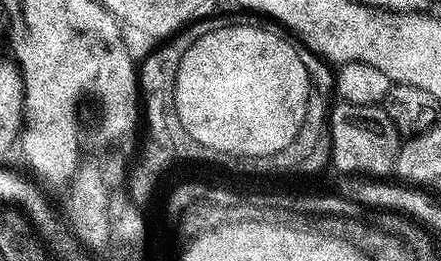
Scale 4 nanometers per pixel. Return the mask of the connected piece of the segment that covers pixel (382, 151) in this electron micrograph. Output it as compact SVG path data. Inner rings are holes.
M339 100L331 108L329 123L330 161L342 175L369 175L374 179L382 179L394 173L394 160L403 138L382 105L361 105Z

